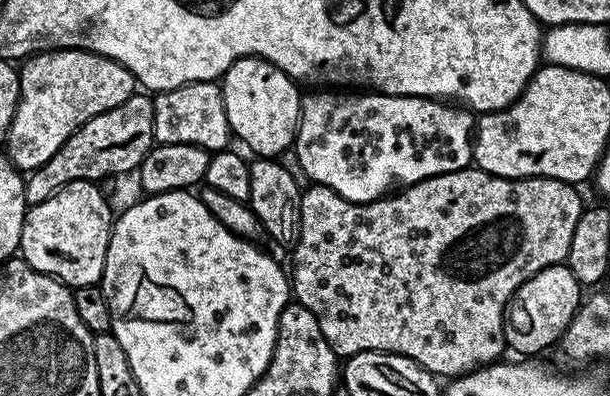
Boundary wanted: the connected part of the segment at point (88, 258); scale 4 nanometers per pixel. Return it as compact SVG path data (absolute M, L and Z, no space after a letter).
M71 182L42 204L28 206L22 224L19 257L30 268L58 278L65 286L95 286L104 277L113 212L105 191L95 182Z

